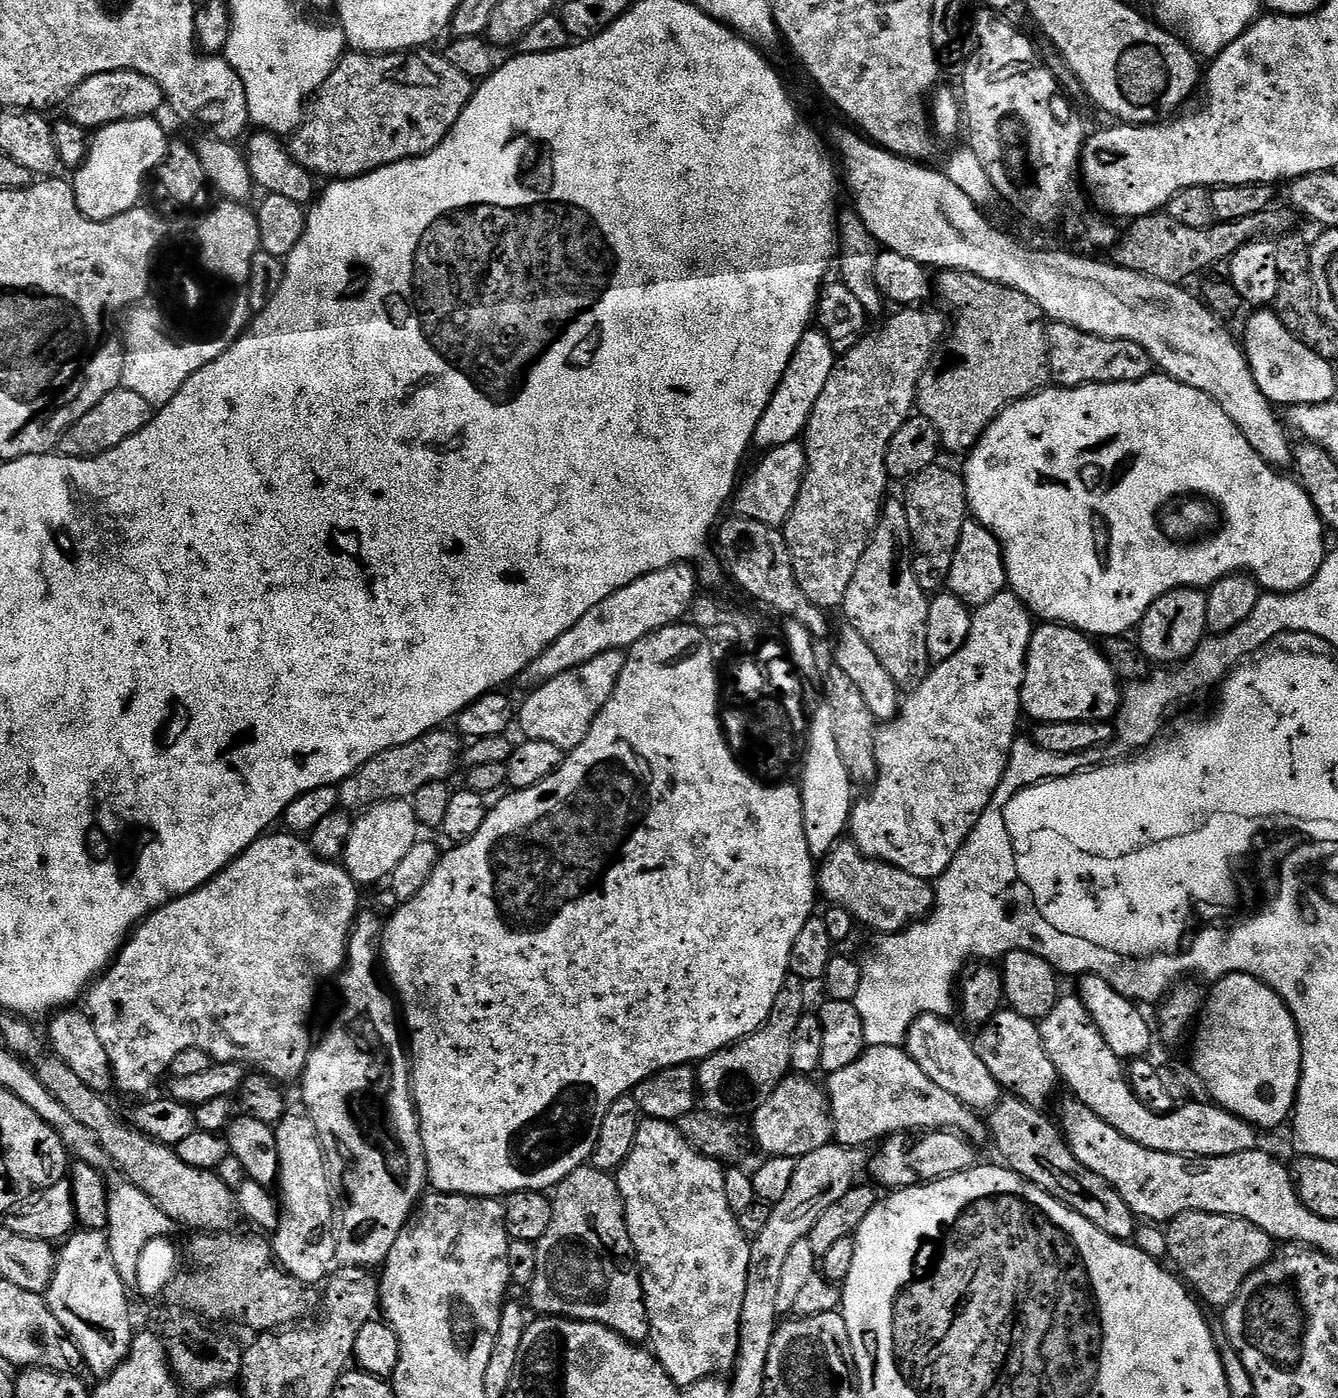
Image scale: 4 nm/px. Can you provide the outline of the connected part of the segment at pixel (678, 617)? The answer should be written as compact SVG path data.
M691 563L666 566L630 582L630 586L622 586L622 590L610 594L610 598L598 602L594 610L582 614L582 618L578 618L578 622L574 622L562 638L538 654L538 658L534 658L534 662L520 672L518 684L524 690L531 690L574 666L582 666L582 662L590 662L590 658L598 658L598 654L627 650L651 632L673 627L689 615L698 596L696 588L698 572Z

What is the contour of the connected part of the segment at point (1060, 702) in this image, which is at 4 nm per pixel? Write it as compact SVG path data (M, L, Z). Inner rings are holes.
M1051 622L1041 623L1033 631L1020 691L1020 706L1027 719L1029 716L1036 724L1108 722L1120 711L1121 699L1121 681L1104 653L1085 633Z

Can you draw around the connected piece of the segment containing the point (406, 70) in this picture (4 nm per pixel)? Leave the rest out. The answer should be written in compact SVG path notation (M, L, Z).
M409 50L406 52L389 52L387 54L369 54L366 52L349 51L340 57L336 63L336 69L322 82L322 86L316 91L314 99L310 104L310 111L304 117L304 123L292 133L290 137L290 151L294 159L302 167L307 168L313 174L328 176L332 180L352 180L355 176L364 176L367 172L373 172L387 164L397 164L399 160L413 160L416 156L424 156L430 150L434 150L446 138L446 134L458 122L462 110L470 102L474 91L474 81L466 78L459 70L450 66L448 59L436 50Z

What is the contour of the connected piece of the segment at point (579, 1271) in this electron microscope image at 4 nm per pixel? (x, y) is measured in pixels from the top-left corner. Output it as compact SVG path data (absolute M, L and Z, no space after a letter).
M591 1166L575 1168L561 1184L556 1185L551 1202L550 1226L546 1234L542 1234L542 1238L535 1243L538 1270L534 1270L534 1278L526 1288L533 1310L541 1317L563 1316L566 1320L594 1322L614 1330L627 1340L647 1341L652 1327L644 1301L644 1282L636 1253L632 1251L632 1239L624 1217L624 1203L615 1175Z

